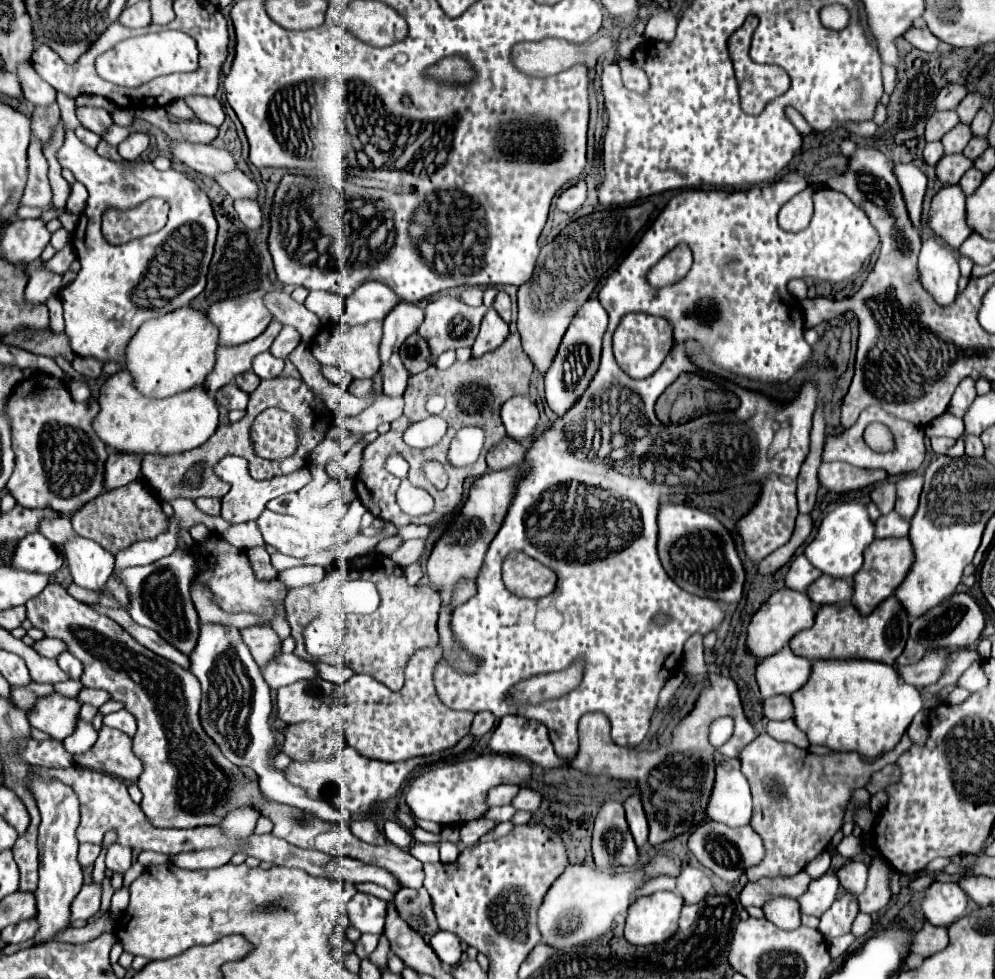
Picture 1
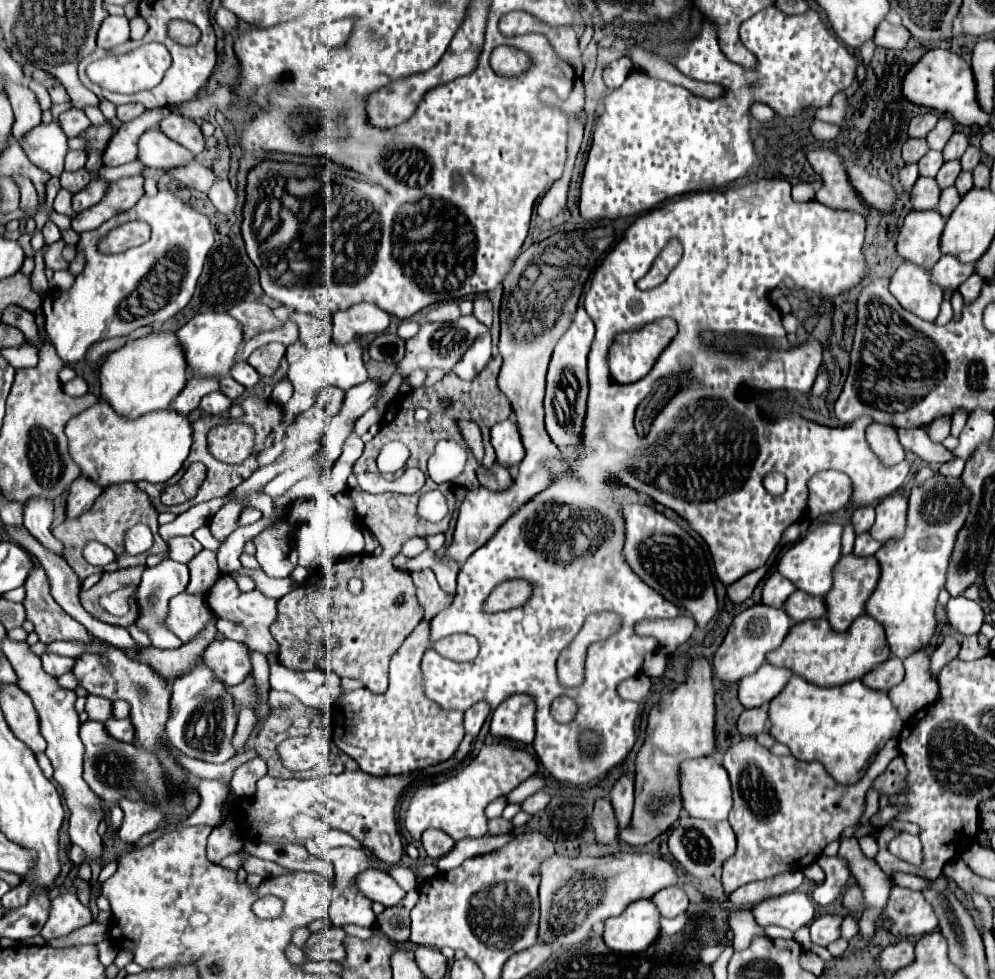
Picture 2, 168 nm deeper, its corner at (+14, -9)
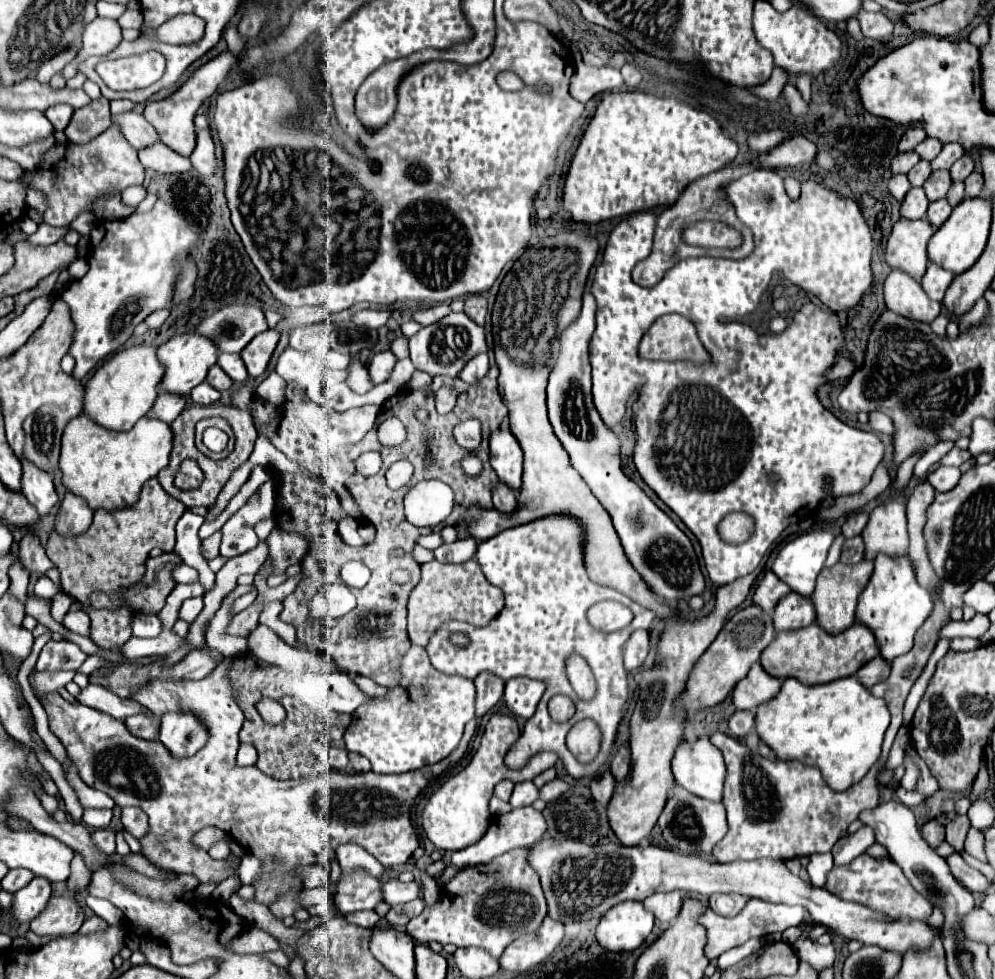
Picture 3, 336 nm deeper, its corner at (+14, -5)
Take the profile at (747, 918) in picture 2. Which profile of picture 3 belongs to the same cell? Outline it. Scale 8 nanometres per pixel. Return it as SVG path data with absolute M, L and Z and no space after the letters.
M712 895L708 899L708 907L712 903L710 909L714 913L718 913L722 917L734 917L734 915L738 915L742 911L742 907L746 905L746 901L748 899L742 897L742 895Z

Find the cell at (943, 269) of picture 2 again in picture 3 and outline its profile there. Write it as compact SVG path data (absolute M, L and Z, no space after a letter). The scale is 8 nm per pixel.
M930 265L930 269L926 269L920 285L932 301L942 301L942 297L944 297L952 279L954 279L954 273L946 271L938 265Z

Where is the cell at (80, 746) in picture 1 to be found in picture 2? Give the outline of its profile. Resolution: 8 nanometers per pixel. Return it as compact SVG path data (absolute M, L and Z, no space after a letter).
M6 637L6 641L2 643L2 651L6 653L6 657L12 663L14 671L18 673L18 687L32 697L32 703L38 709L40 731L42 731L42 737L48 743L46 755L52 761L54 779L62 785L64 797L66 797L66 805L70 807L70 839L72 839L72 845L82 847L84 853L86 853L86 859L90 863L100 861L102 853L104 853L104 847L102 847L100 835L96 833L96 827L100 823L100 815L94 813L94 811L102 811L102 805L100 805L100 799L90 791L90 787L82 779L84 745L82 745L82 741L78 737L80 721L78 721L78 713L74 711L76 695L74 695L74 691L62 689L56 683L54 677L44 673L44 669L40 665L40 657L30 653L30 649L28 649L28 645L24 641L16 643L16 641L10 641Z

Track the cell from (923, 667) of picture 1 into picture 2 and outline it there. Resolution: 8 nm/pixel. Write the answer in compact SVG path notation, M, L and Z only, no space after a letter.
M890 657L884 665L878 665L878 669L872 669L870 675L866 673L862 677L864 685L878 689L878 691L890 691L894 685L898 685L902 681L902 673L900 673L900 663L898 657Z

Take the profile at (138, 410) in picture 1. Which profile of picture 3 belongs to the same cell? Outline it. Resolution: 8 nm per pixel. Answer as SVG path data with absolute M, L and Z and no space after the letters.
M78 415L66 425L62 435L60 471L66 491L82 497L92 511L126 509L138 501L142 485L156 477L170 463L172 449L170 427L162 421L142 417L130 431L108 431L86 415Z

